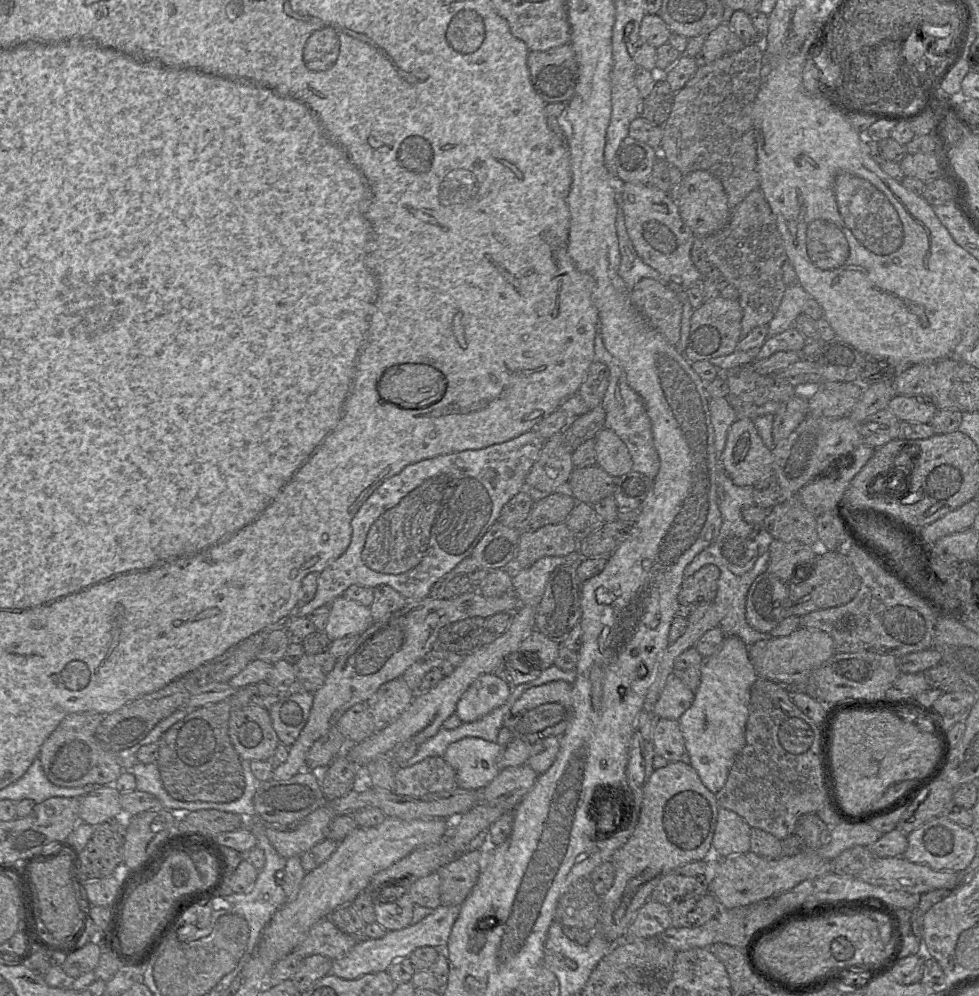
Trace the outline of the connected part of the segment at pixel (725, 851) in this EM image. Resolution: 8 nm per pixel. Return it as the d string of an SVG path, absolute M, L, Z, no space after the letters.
M719 806L712 840L713 852L727 857L750 851L751 829L741 816Z

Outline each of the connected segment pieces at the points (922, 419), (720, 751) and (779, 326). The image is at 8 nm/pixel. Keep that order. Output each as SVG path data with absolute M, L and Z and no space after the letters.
M895 395L888 404L888 409L901 422L929 424L938 411L931 403L922 398Z
M737 636L725 637L719 650L709 657L704 657L700 667L701 681L695 691L694 700L680 716L678 722L684 738L685 750L690 756L690 764L699 774L703 784L716 794L724 787L735 758L745 745L751 688L758 674L751 662L749 647Z
M801 285L787 287L776 314L768 324L767 336L773 337L795 327L796 319L803 313L804 305L809 298Z

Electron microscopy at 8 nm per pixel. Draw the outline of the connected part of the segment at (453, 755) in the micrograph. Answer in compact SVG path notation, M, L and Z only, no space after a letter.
M465 737L450 744L444 759L453 768L457 787L481 791L500 772L496 742Z

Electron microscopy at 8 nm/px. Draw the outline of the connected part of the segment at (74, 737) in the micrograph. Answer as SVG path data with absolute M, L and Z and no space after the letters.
M97 713L69 714L45 740L38 759L45 776L52 784L76 788L87 785L113 785L116 782L123 771L118 762L118 753L102 748L96 739L96 730L104 716Z

